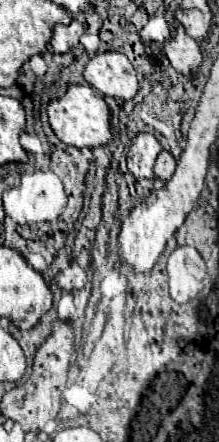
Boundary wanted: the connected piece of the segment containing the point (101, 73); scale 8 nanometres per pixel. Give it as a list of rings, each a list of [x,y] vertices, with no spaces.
[[[118,51],[98,53],[84,69],[84,79],[98,89],[100,95],[110,95],[120,101],[130,101],[140,85],[132,63]]]

